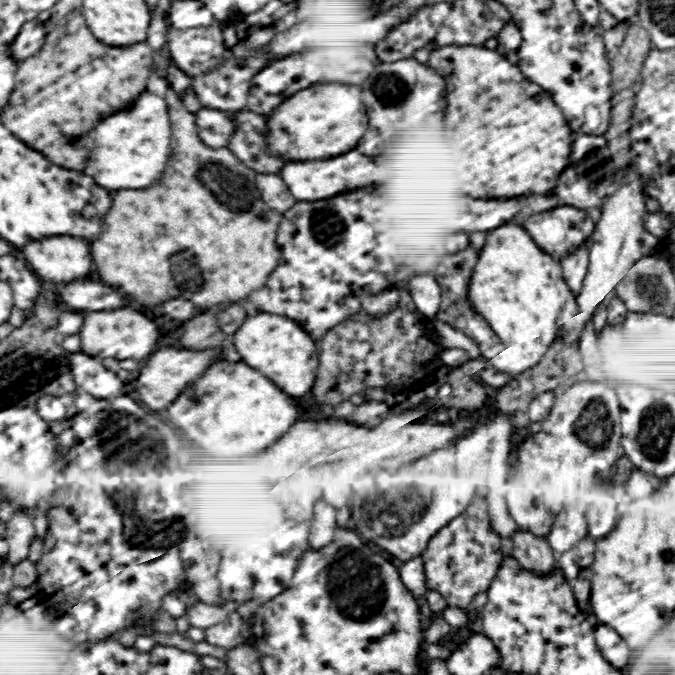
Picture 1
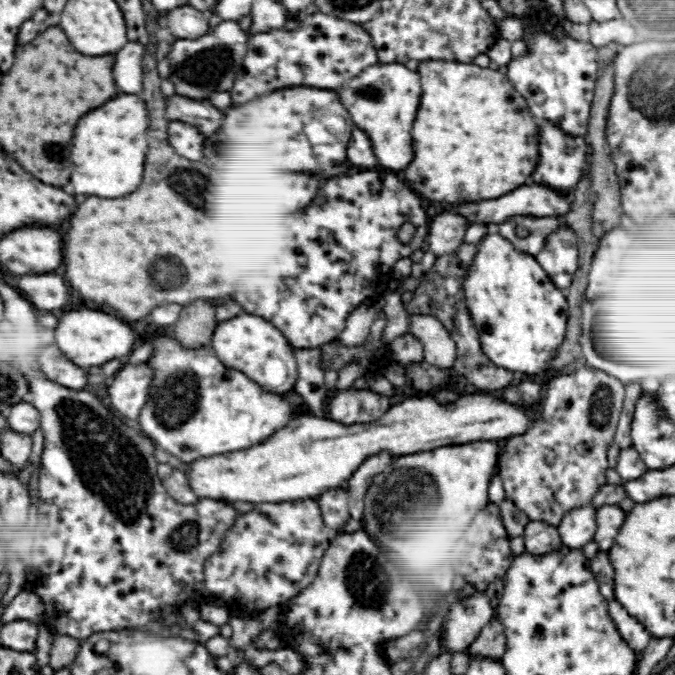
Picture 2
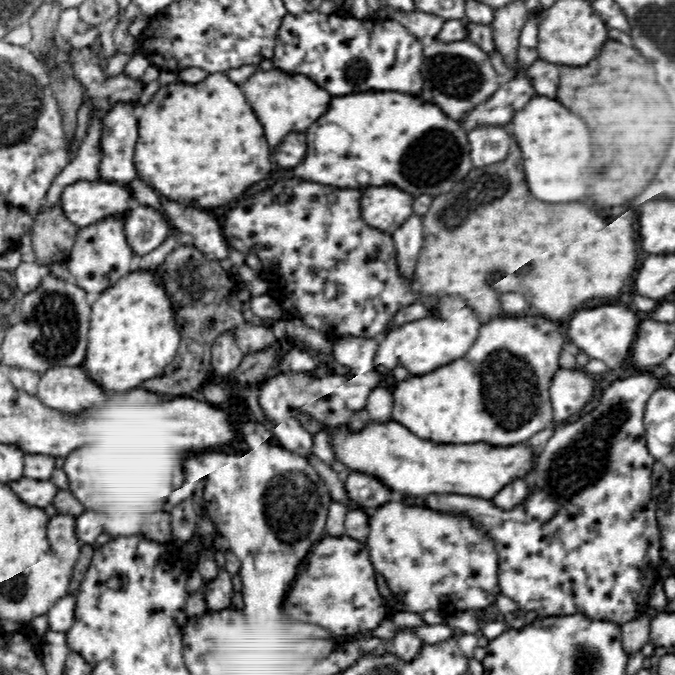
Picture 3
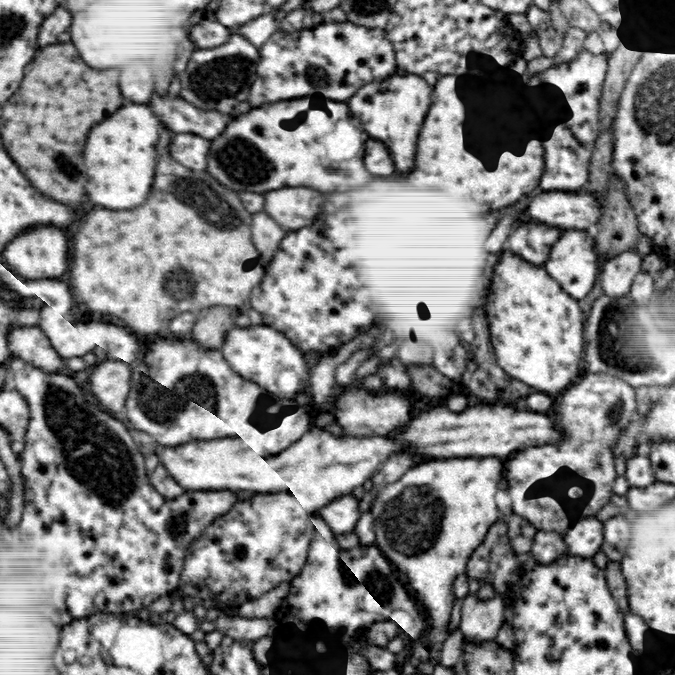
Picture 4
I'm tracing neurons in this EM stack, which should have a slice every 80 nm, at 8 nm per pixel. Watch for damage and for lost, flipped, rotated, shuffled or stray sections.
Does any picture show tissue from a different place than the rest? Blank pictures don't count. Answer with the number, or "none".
none

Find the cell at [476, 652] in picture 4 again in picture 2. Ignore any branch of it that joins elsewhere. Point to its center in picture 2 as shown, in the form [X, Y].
[484, 674]

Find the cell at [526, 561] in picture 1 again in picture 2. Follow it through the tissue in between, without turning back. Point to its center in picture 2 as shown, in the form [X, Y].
[538, 537]

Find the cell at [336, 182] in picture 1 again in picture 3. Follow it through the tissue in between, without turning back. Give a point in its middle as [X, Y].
[385, 208]

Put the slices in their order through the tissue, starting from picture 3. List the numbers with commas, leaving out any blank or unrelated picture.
3, 4, 2, 1

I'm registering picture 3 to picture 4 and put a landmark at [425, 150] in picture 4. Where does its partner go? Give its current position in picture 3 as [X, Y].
[248, 146]

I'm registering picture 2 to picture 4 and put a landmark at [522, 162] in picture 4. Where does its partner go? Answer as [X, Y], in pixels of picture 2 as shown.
[510, 151]

